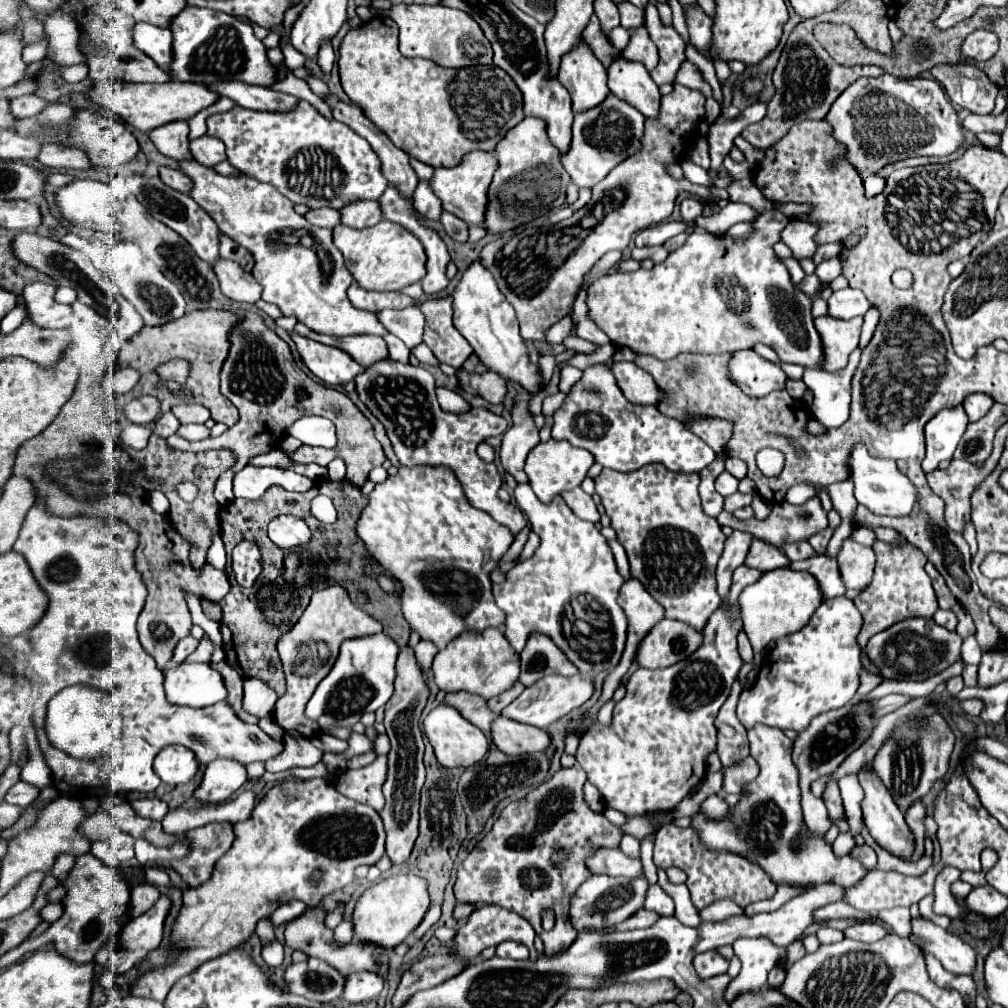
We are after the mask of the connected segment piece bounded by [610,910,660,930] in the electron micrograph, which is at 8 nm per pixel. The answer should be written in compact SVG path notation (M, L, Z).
M638 910L632 918L628 918L626 922L622 922L620 926L616 928L610 928L610 930L636 930L636 928L646 928L646 926L652 926L660 916L652 910Z

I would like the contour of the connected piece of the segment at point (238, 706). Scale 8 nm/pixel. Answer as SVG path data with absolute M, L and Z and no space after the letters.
M221 662L220 673L224 678L225 687L227 688L226 702L230 704L242 721L250 724L258 724L258 718L247 713L242 708L242 676L234 668L230 668L230 665L226 662Z

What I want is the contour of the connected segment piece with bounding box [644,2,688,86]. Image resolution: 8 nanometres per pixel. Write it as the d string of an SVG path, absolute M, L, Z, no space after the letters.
M648 2L646 6L646 20L644 26L650 34L650 40L656 44L658 54L660 54L660 62L658 66L650 72L652 80L662 86L662 84L674 84L676 74L680 70L680 66L688 60L684 56L686 52L686 42L682 40L682 36L674 30L672 24L662 24L660 14L656 10L654 4Z

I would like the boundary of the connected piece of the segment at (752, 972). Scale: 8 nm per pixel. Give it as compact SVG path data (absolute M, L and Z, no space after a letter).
M740 938L734 942L734 952L742 962L740 974L730 982L724 998L730 1002L736 994L746 990L758 990L768 984L768 972L774 968L780 956L786 954L784 948L774 946L766 938Z

